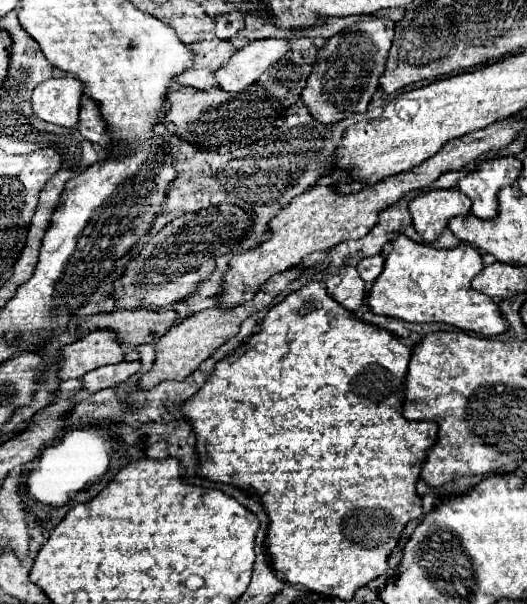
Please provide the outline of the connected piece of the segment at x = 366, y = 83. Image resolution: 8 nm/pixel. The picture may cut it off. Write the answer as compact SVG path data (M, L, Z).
M365 17L333 35L319 51L313 63L307 85L301 93L305 107L311 117L323 125L335 125L351 115L365 113L373 93L379 89L381 73L385 71L385 61L393 41L395 23L387 17Z

